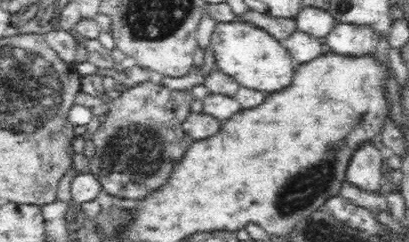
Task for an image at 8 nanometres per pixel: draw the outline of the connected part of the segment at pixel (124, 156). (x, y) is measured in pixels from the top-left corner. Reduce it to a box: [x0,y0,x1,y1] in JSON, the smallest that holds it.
[89,81,194,200]

